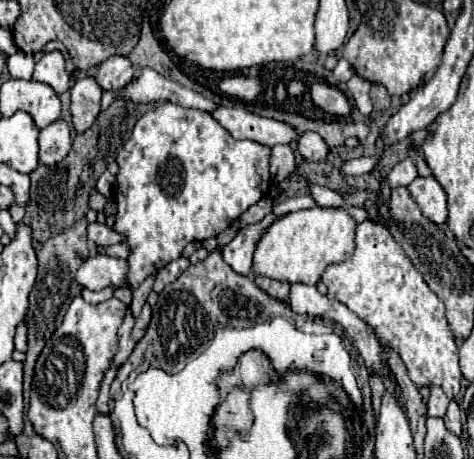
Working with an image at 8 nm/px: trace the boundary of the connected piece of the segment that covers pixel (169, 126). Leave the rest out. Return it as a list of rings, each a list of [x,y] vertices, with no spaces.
[[[162,102],[154,110],[146,112],[134,126],[134,132],[126,146],[118,152],[118,176],[116,194],[118,204],[114,230],[126,236],[126,244],[132,254],[128,258],[128,282],[132,290],[144,282],[144,278],[156,274],[168,262],[180,258],[184,246],[192,240],[206,240],[218,236],[224,226],[236,220],[252,204],[256,204],[270,188],[270,150],[264,144],[252,140],[236,140],[232,134],[208,112],[180,108],[172,102]]]

